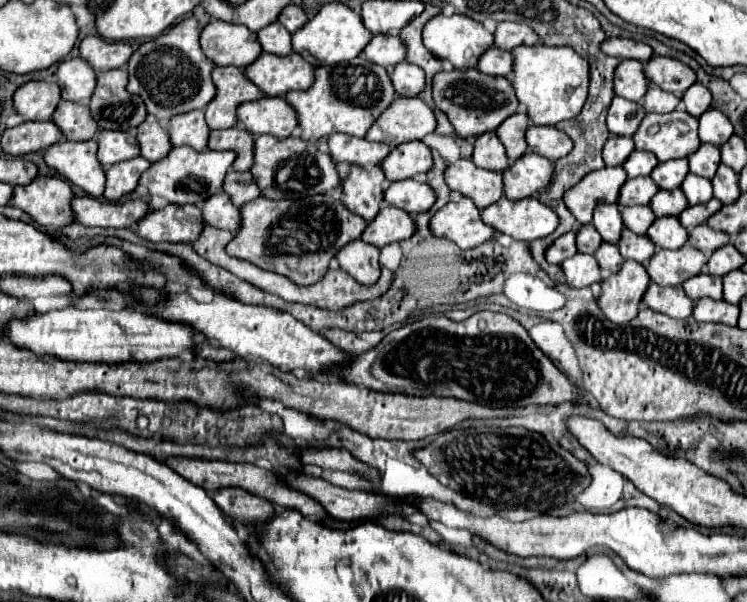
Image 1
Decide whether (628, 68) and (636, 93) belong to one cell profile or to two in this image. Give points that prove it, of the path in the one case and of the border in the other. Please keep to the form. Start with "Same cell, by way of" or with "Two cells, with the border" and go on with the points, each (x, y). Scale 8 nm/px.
Same cell, by way of (639, 82)

